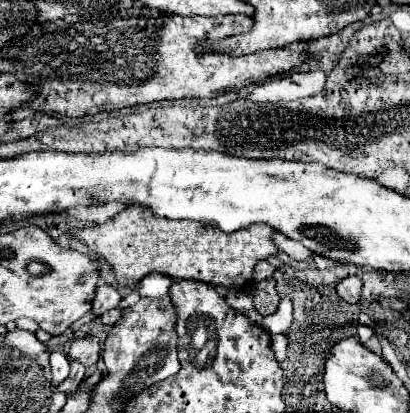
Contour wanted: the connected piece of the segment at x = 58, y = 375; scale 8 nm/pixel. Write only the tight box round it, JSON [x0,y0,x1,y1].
[51,351,69,385]

